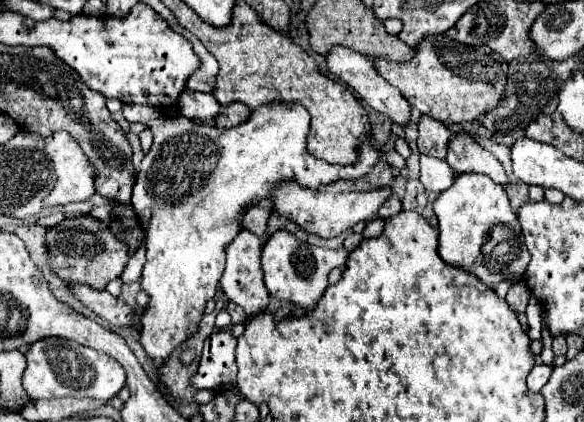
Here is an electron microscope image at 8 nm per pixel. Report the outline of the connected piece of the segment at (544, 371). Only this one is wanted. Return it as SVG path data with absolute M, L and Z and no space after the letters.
M535 365L535 367L533 367L533 371L531 371L531 373L529 373L529 377L527 377L527 387L529 387L531 391L539 393L539 391L541 391L541 387L549 381L551 371L553 371L553 367L551 367L551 365Z

